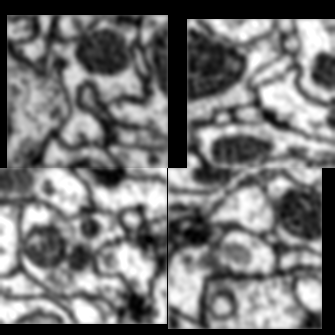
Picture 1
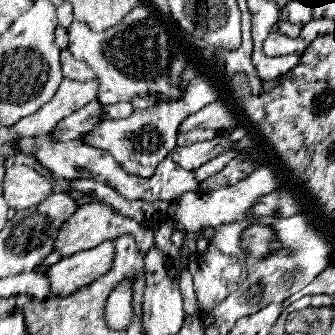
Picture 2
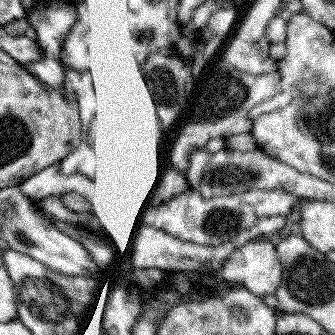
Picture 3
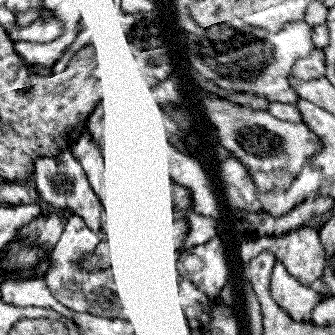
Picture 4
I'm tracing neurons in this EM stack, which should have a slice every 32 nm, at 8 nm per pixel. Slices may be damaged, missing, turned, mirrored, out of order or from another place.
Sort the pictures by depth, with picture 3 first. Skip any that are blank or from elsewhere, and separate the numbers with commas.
3, 1, 2, 4

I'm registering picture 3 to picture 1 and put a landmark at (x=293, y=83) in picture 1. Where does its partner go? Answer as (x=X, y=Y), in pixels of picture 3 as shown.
(x=291, y=118)

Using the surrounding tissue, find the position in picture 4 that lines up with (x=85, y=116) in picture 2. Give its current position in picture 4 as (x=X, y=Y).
(x=316, y=115)

